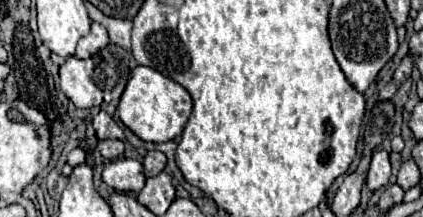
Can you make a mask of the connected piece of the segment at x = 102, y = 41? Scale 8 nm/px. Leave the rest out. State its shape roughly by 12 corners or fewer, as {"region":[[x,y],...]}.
{"region":[[91,23],[91,31],[79,41],[75,57],[87,57],[105,49],[105,27]]}

